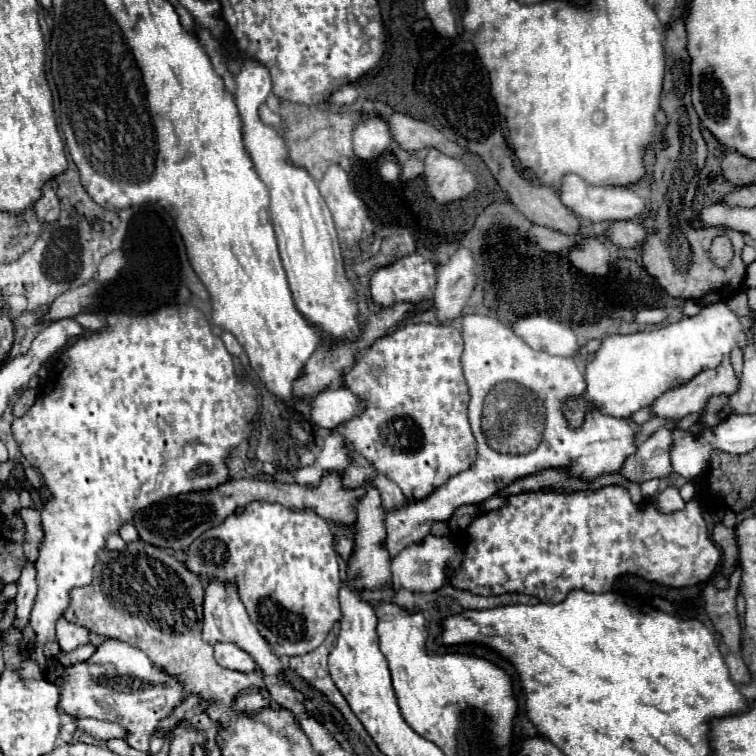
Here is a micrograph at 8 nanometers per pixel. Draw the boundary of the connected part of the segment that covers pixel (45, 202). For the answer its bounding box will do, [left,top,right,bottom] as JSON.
[34,184,60,224]

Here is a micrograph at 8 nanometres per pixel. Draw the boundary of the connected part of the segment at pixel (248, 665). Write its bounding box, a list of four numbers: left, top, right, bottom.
[214,642,256,672]

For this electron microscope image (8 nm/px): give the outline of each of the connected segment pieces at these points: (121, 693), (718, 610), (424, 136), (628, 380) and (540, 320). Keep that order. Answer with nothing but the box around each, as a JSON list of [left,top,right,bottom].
[[48,640,184,752],[702,570,752,684],[382,112,464,158],[566,302,748,426],[512,316,578,358]]

